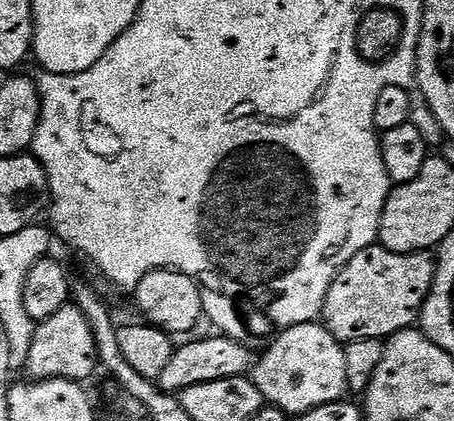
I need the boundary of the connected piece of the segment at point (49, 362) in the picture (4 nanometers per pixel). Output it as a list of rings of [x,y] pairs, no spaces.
[[[68,303],[60,307],[56,315],[48,315],[48,319],[35,324],[32,347],[28,351],[24,369],[31,373],[31,378],[40,381],[59,377],[79,383],[86,383],[94,372],[99,372],[96,335],[92,333],[88,319],[78,305]]]

